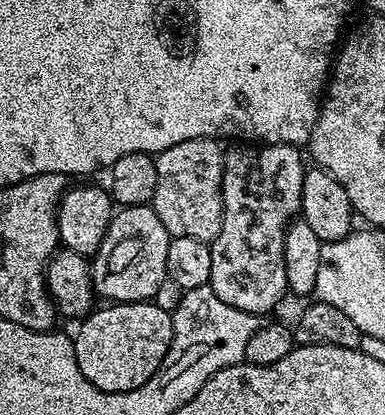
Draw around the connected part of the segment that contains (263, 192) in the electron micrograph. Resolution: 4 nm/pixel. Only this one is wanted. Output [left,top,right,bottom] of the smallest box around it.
[210,145,305,315]

